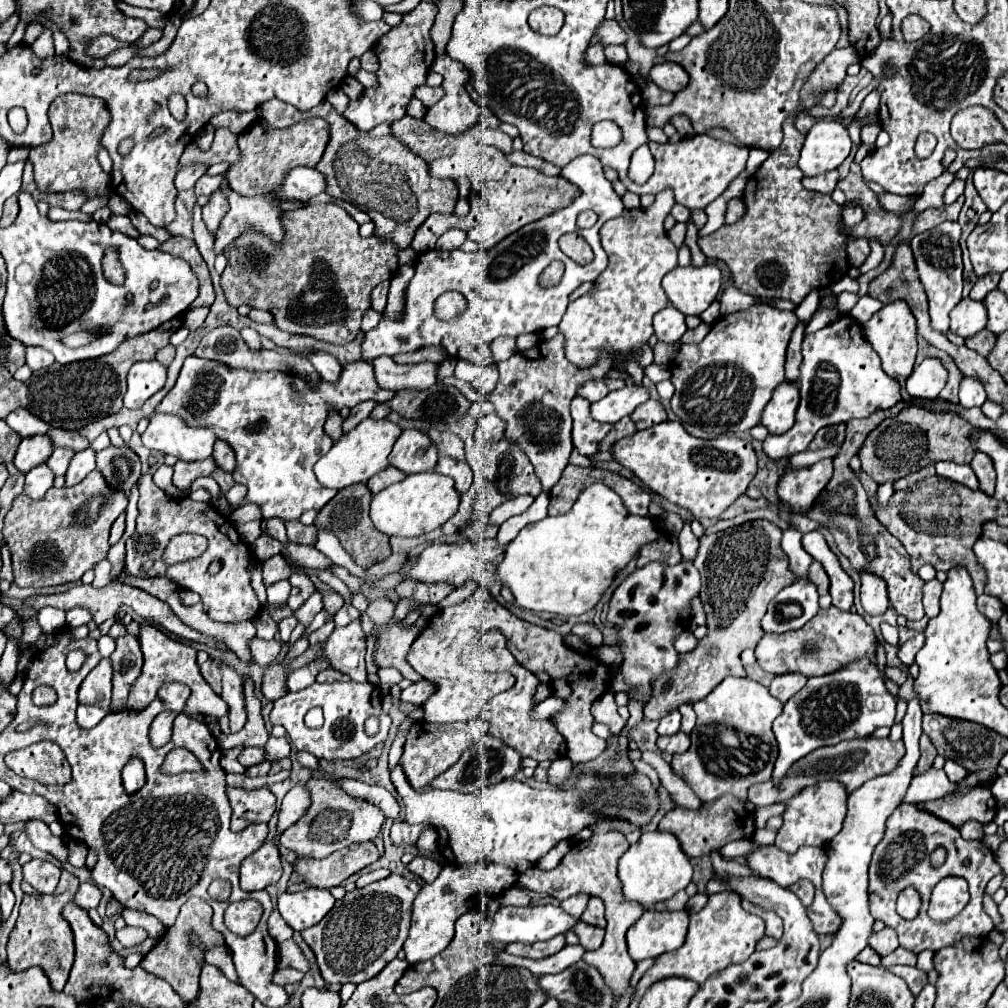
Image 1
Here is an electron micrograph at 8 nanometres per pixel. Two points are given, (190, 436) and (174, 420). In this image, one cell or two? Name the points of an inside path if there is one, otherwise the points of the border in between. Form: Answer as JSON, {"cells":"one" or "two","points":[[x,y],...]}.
{"cells":"one","points":[[179,431]]}

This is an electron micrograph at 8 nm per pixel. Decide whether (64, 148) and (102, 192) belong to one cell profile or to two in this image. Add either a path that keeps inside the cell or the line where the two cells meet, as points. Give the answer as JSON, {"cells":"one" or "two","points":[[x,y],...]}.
{"cells":"one","points":[[83,171]]}

